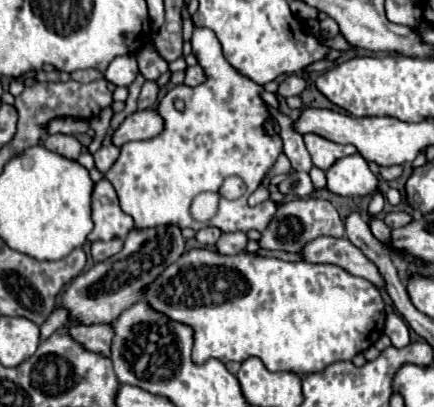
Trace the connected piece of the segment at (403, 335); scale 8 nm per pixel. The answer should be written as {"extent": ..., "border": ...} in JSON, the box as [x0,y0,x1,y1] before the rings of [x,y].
{"extent":[385,312,409,348],"border":[[[395,312],[387,314],[385,334],[391,338],[391,344],[393,344],[395,348],[405,348],[405,346],[409,344],[409,326],[407,326],[407,322],[405,322],[399,314],[395,314]]]}

